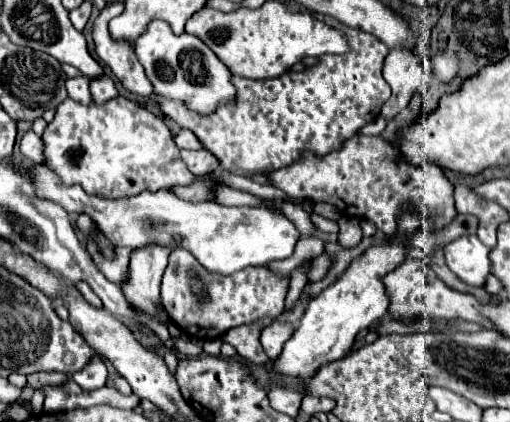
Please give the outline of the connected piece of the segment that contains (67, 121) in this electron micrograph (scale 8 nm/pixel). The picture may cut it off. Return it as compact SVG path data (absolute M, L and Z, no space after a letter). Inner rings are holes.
M117 95L103 105L81 105L65 99L43 133L43 165L59 175L63 185L81 185L89 195L125 197L143 189L171 189L197 179L181 163L173 135L161 117Z

